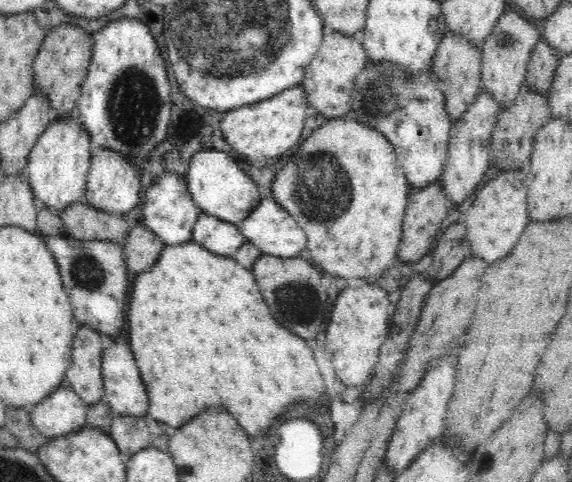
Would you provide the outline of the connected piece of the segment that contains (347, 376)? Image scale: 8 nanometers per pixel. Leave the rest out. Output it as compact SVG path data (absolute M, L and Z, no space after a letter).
M373 280L365 287L346 286L334 305L330 325L326 329L326 347L334 357L338 379L349 386L363 385L374 372L379 360L379 349L389 336L392 304L388 292Z

